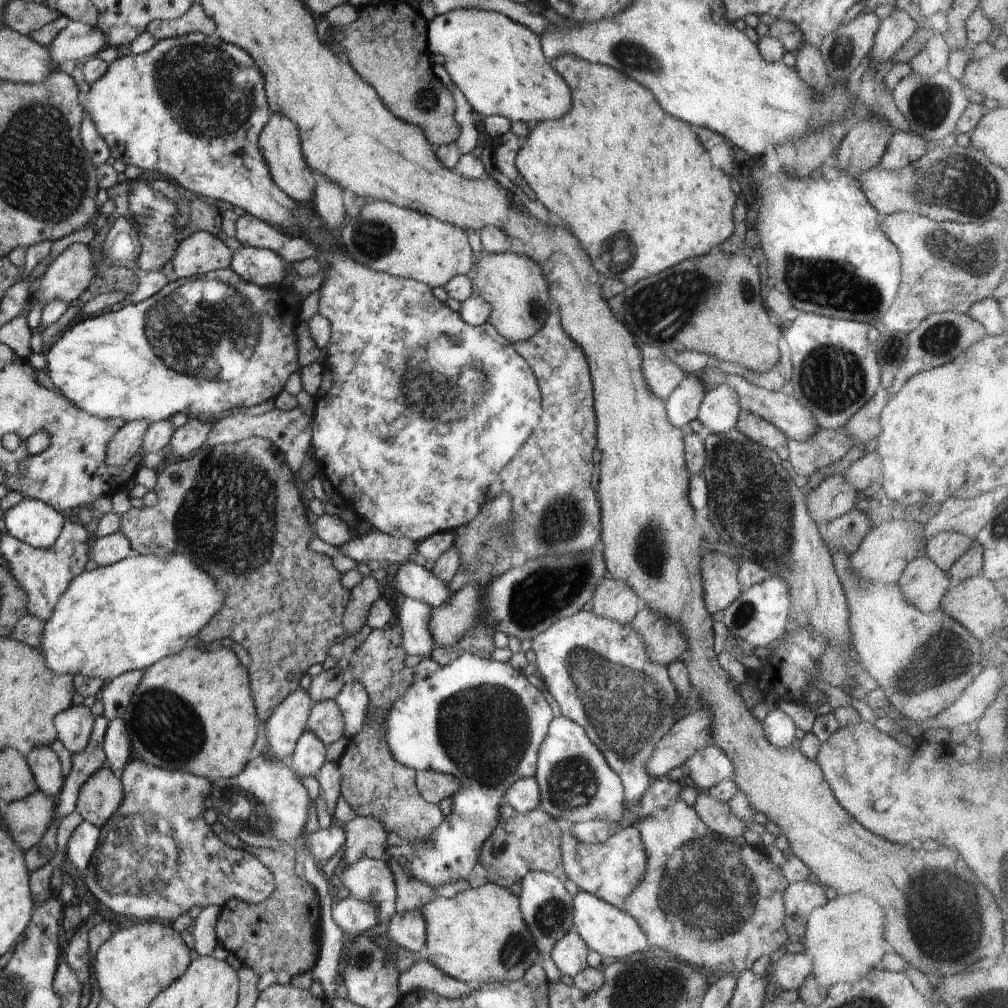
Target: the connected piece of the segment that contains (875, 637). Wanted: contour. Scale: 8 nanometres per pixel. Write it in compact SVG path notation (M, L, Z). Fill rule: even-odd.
M838 550L831 555L848 603L849 642L862 666L884 692L890 706L914 723L932 720L942 710L950 708L958 700L958 696L966 690L966 686L984 668L980 641L964 626L948 617L948 614L944 614L941 607L934 612L922 612L902 596L902 590L898 584L882 584L882 582L874 584L874 582L858 580L858 576L850 568L848 554Z

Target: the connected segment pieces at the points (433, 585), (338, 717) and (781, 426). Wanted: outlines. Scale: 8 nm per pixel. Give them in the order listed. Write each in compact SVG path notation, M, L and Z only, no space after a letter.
M413 561L398 565L393 583L405 598L422 600L432 608L448 604L454 594L448 590L448 584L444 584L431 571Z
M328 699L313 703L308 717L307 730L316 732L318 738L330 746L344 736L344 716L336 704L336 700Z
M708 365L701 370L698 375L701 376L702 381L706 384L706 391L720 386L720 384L728 384L734 388L734 392L738 394L738 400L740 402L740 408L746 410L746 412L752 412L752 414L758 414L760 418L768 420L770 424L774 424L778 430L781 430L788 440L796 440L796 442L808 442L816 430L819 429L812 412L808 408L804 408L794 395L788 395L782 391L774 392L772 390L766 390L760 388L755 384L752 384L742 376L734 376L733 374L724 374L722 370L718 370L716 365Z

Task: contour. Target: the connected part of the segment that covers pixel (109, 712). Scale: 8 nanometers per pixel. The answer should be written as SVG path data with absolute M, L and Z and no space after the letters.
M145 670L127 672L106 683L102 689L102 699L99 702L101 713L111 721L122 718L132 695L144 676Z

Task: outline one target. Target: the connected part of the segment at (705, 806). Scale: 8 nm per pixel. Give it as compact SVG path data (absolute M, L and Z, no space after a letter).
M700 791L693 808L700 820L706 824L706 828L718 832L720 836L735 840L747 830L746 823L732 813L726 802L716 800L705 792Z

